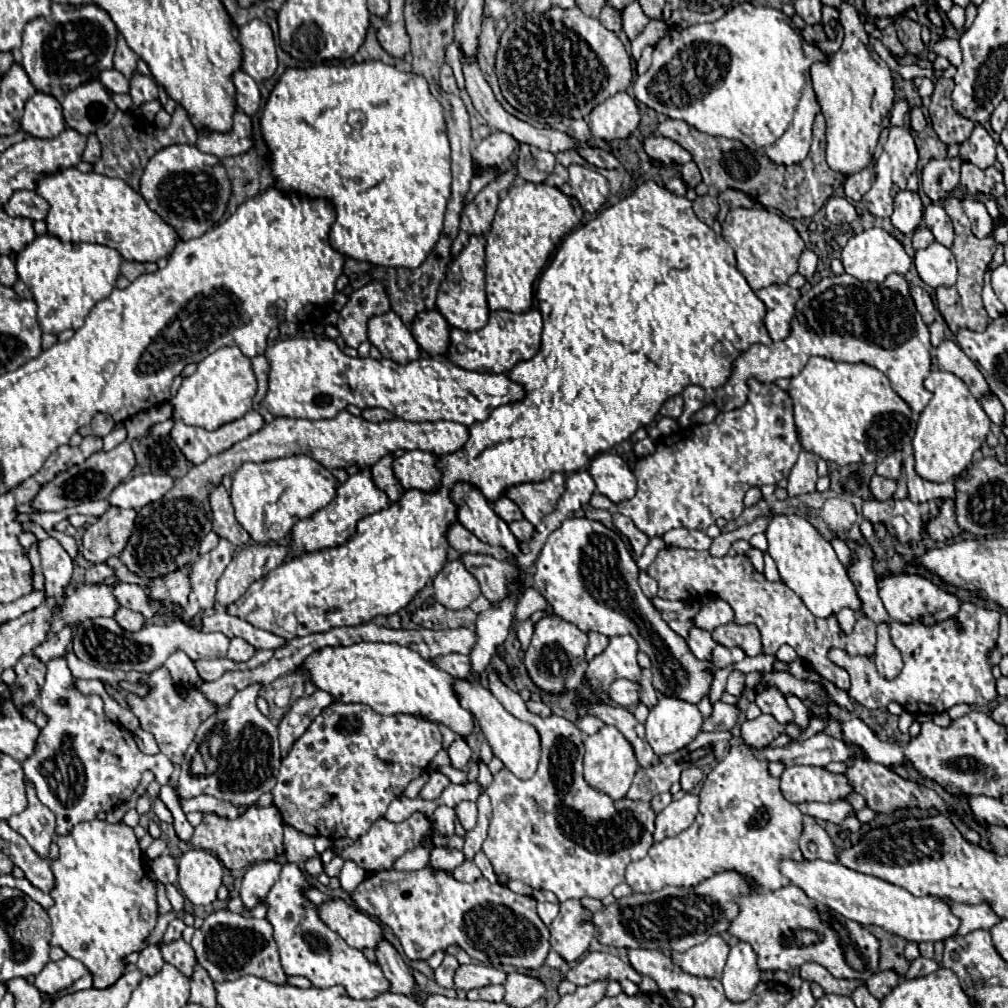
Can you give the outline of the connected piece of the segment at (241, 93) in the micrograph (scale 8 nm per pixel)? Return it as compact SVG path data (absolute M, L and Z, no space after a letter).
M237 70L233 74L233 84L237 88L235 100L237 100L237 108L241 108L247 116L253 116L257 112L257 104L261 104L261 94L259 94L259 86L255 84L255 80L251 76L247 76L243 70Z

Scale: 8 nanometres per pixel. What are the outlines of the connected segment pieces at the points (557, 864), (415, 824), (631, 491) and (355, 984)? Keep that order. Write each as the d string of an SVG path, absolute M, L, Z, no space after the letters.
M497 672L489 674L489 690L505 706L507 712L537 728L543 752L539 768L531 780L519 780L509 770L499 770L493 776L493 782L487 788L487 794L493 804L493 820L489 824L489 836L483 842L483 852L491 860L501 880L521 880L531 888L551 890L559 898L559 902L571 898L579 900L583 896L603 900L607 894L611 894L611 890L617 884L625 880L627 864L647 856L647 850L653 844L657 812L651 808L649 802L643 800L621 798L613 802L613 798L609 798L605 792L599 792L585 782L583 778L585 748L581 740L581 730L571 720L555 714L547 718L531 714L519 692L513 692L507 686L503 686Z
M415 812L411 818L395 824L395 822L389 822L385 818L379 818L371 830L367 834L363 834L353 846L348 846L341 850L340 856L343 856L345 860L353 860L355 864L359 864L365 872L377 872L377 870L391 870L393 868L393 862L397 858L401 858L407 850L419 846L423 842L423 838L431 836L431 824L427 820L425 814L421 812Z
M599 454L591 460L589 474L595 480L597 492L607 496L611 502L619 504L635 496L637 480L629 470L627 462L617 454Z
M285 864L279 882L265 898L267 920L273 926L273 940L277 942L281 966L287 976L305 976L317 988L343 986L349 998L375 998L387 992L387 980L377 964L371 964L363 952L351 948L339 934L319 918L319 908L307 898L311 884L297 864Z

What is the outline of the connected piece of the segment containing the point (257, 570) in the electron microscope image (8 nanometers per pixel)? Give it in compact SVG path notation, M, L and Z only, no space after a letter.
M251 544L233 556L217 584L217 604L227 606L235 602L249 588L251 582L263 578L267 572L283 564L287 546L281 544Z

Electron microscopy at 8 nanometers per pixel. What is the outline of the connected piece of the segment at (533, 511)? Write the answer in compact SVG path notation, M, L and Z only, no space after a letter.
M555 472L551 478L543 482L525 482L515 484L505 490L505 496L511 498L523 512L523 516L533 524L539 526L545 514L555 510L559 496L565 490L565 474Z

